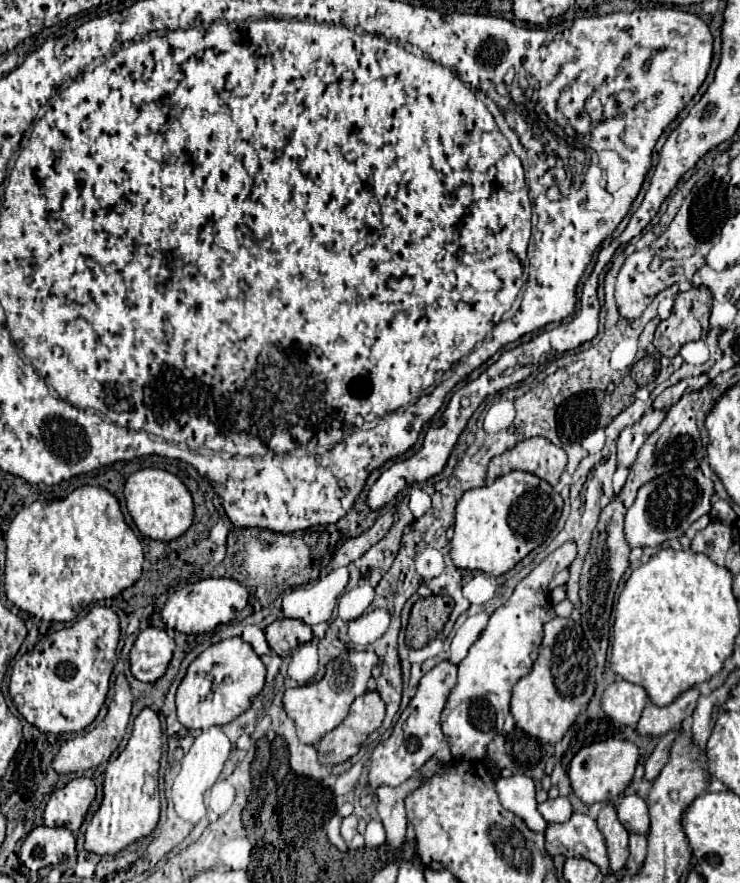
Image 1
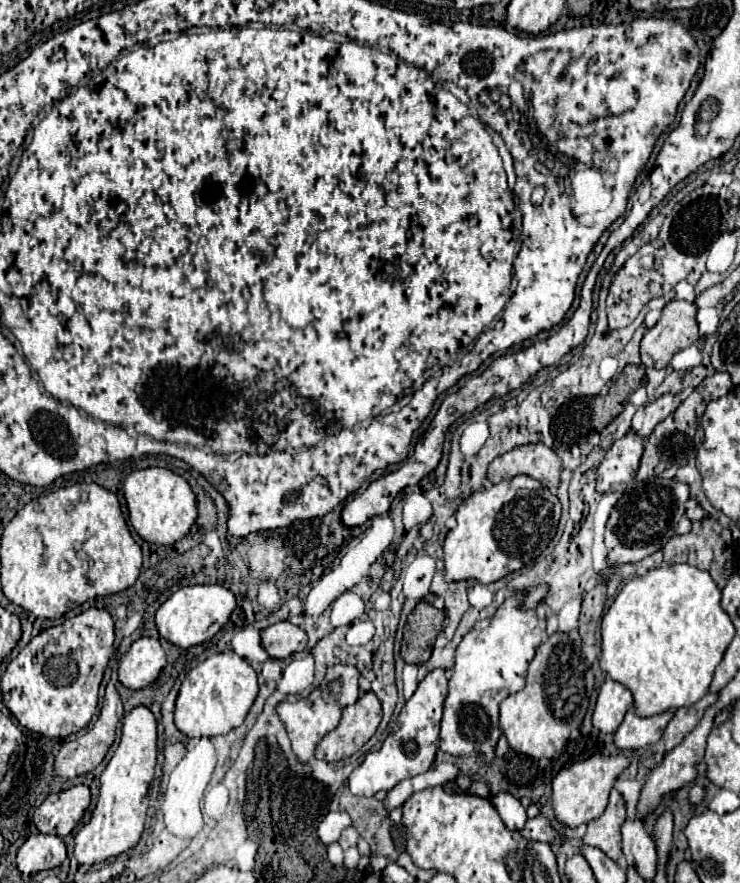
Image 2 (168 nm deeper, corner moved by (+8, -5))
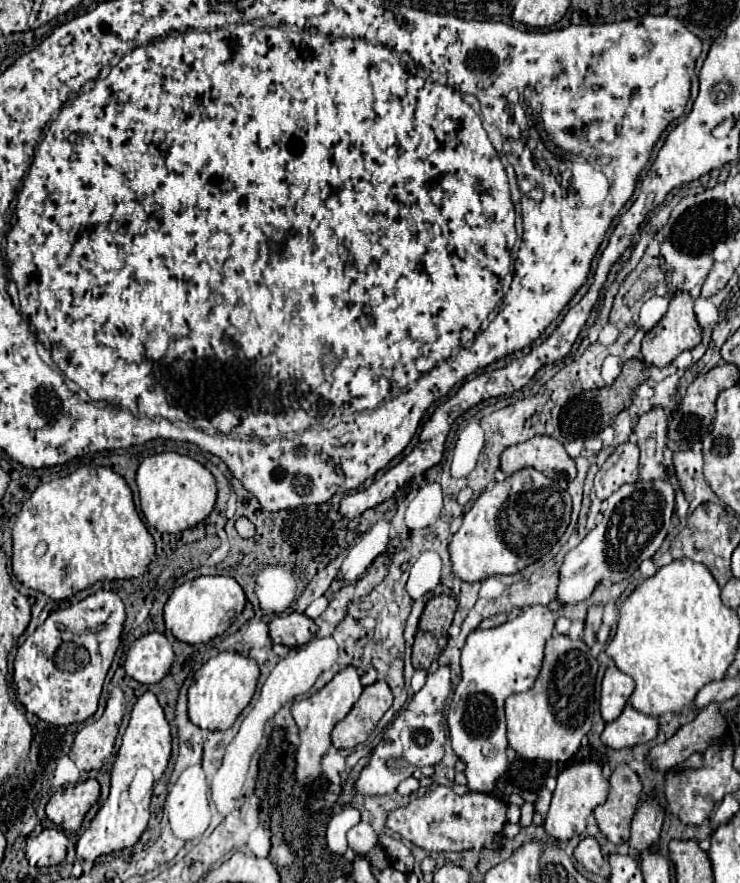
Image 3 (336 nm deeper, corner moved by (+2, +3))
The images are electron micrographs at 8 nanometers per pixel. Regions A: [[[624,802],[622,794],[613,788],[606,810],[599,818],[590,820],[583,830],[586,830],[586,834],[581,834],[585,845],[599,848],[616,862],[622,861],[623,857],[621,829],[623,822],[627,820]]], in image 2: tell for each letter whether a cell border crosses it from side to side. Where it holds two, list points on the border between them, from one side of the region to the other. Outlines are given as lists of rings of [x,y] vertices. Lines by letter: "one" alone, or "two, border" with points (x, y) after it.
A: one

